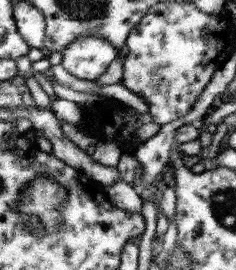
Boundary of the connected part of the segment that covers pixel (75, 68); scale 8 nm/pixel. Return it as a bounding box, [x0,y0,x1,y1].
[62,35,119,82]

